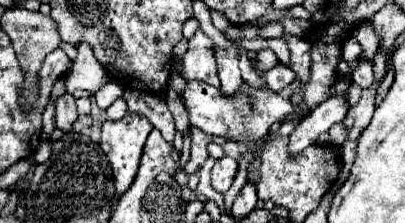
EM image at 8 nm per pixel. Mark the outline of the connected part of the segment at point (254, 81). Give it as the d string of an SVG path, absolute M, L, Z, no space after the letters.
M244 53L240 57L239 68L241 71L241 76L245 82L248 82L250 86L254 88L266 88L267 84L263 78L260 78L251 68L250 59Z

